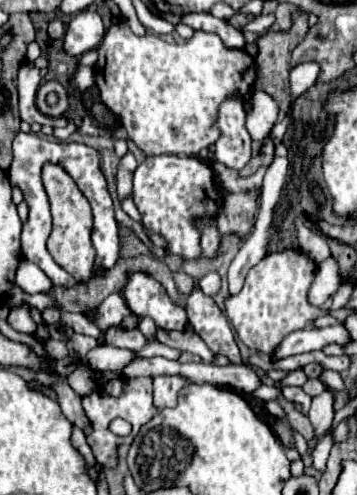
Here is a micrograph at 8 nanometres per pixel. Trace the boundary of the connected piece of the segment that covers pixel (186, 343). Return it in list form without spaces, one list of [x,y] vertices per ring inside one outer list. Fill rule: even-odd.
[[[158,329],[156,333],[156,341],[168,345],[168,347],[176,347],[180,351],[190,351],[194,355],[198,355],[204,363],[214,363],[214,353],[206,347],[206,343],[202,343],[202,339],[192,331],[162,331]]]

